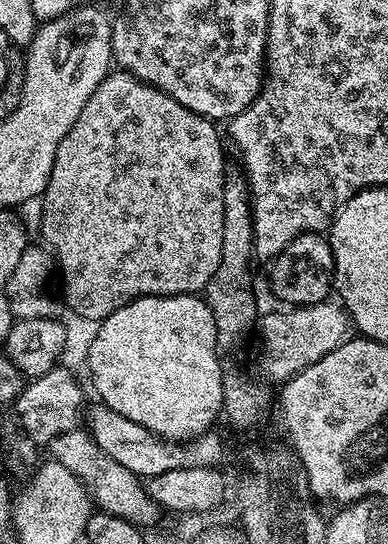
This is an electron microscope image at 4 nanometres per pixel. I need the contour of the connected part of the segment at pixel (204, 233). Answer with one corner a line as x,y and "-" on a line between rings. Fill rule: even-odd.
114,70
105,76
102,83
87,97
87,105
83,105
83,113
75,117
75,125
67,129
67,137
59,141
59,149
55,149
55,165
51,165
51,177
45,186
41,203
41,239
53,257
56,274
61,274
61,291
63,303
70,307
81,319
100,321
115,309
127,305
132,299
148,295
192,295
204,292
205,286
215,277
215,269
219,269
219,261
223,253
223,189
225,188
225,151
221,148
221,139
217,136
218,124
212,119
205,119
199,113
191,113
175,97
163,93
150,83
143,83
128,71

